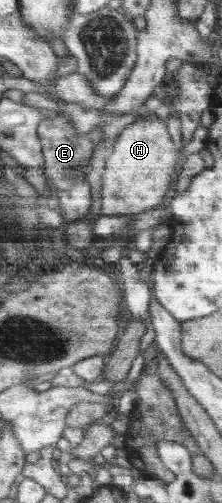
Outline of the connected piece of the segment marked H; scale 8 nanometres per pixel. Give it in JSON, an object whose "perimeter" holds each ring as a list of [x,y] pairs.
{"perimeter":[[[148,119],[126,126],[118,136],[102,176],[102,216],[132,216],[162,205],[176,165],[176,147],[162,120]]]}

